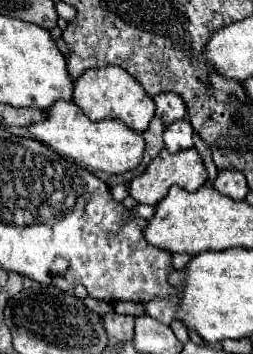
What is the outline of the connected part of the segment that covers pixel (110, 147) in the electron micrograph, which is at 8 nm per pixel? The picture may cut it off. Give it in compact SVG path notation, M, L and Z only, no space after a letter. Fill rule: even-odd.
M56 101L48 109L48 119L30 125L28 131L32 133L34 139L54 149L62 157L82 163L94 171L126 173L136 169L142 163L142 155L144 155L142 133L132 133L132 129L128 129L122 121L116 119L90 121L74 101Z

